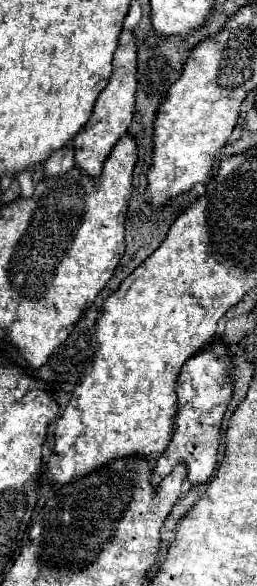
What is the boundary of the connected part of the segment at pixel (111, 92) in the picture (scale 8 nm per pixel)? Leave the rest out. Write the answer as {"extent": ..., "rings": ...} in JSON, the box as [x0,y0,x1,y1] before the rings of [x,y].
{"extent":[72,31,136,177],"rings":[[[122,31],[118,49],[114,53],[112,77],[104,87],[104,91],[98,95],[90,121],[72,141],[76,167],[84,171],[88,177],[98,177],[102,173],[102,165],[108,153],[112,151],[116,141],[122,137],[122,133],[128,131],[134,117],[134,93],[136,93],[136,37],[130,31]]]}

